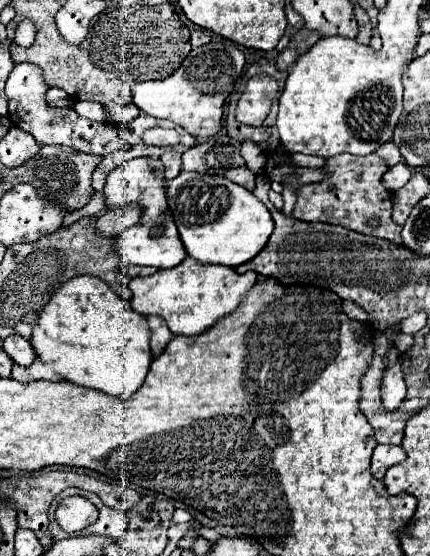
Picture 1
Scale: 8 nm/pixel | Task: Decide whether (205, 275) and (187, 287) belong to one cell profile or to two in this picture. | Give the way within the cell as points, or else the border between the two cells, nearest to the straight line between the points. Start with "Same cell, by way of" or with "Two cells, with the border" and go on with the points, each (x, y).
Same cell, by way of (196, 281)

